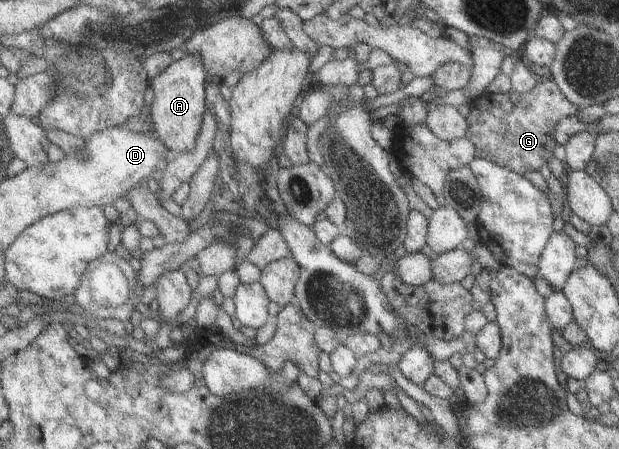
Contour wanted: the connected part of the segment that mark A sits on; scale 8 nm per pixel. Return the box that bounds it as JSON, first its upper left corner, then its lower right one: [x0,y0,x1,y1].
[151,52,210,155]

